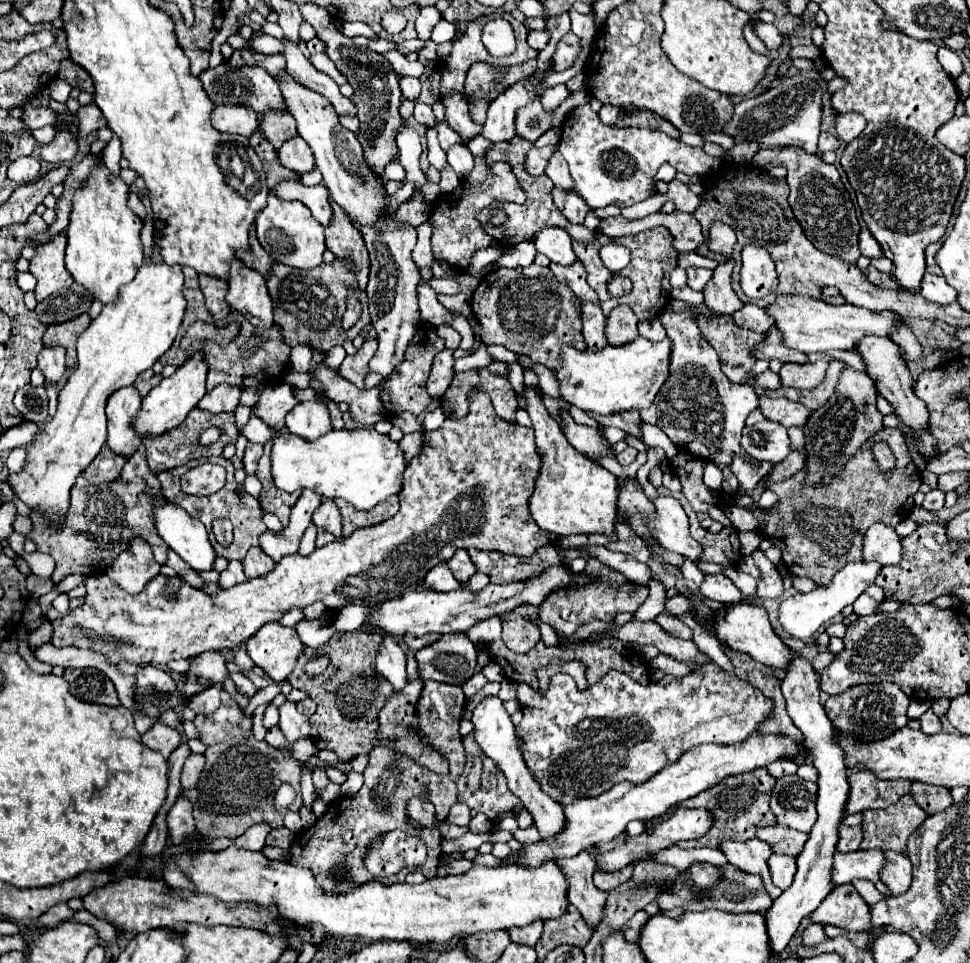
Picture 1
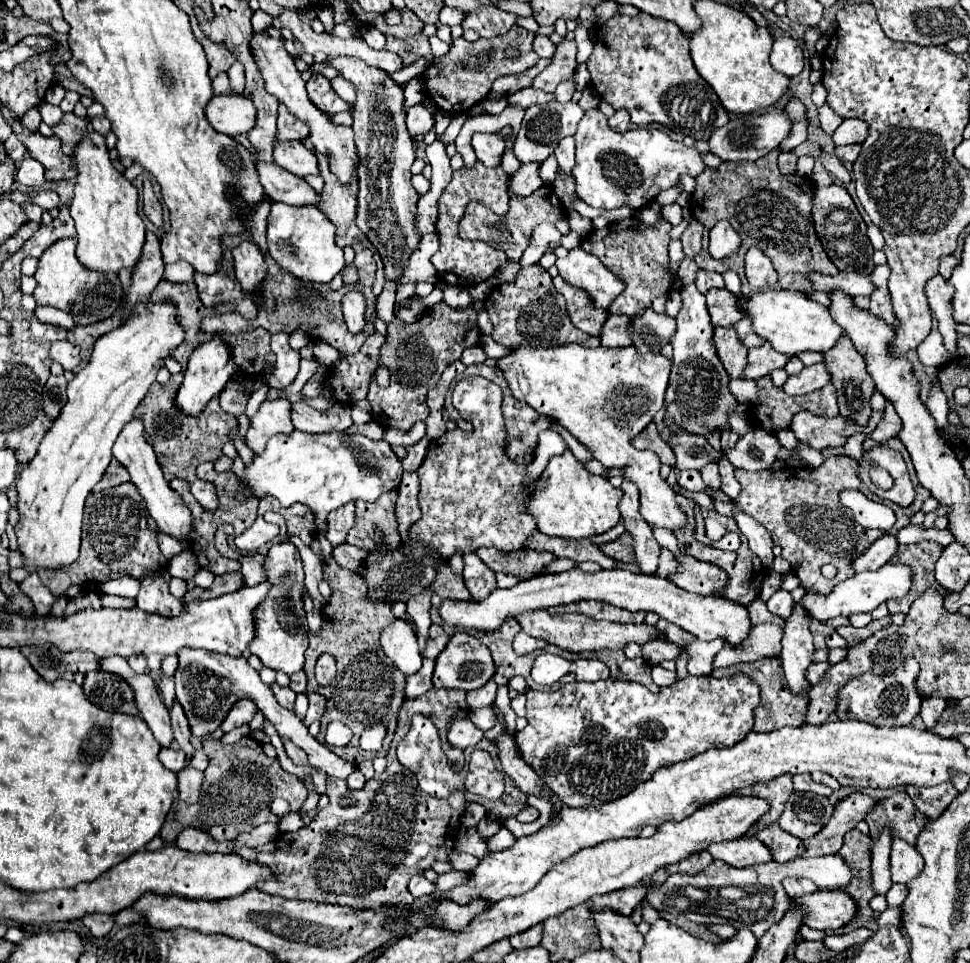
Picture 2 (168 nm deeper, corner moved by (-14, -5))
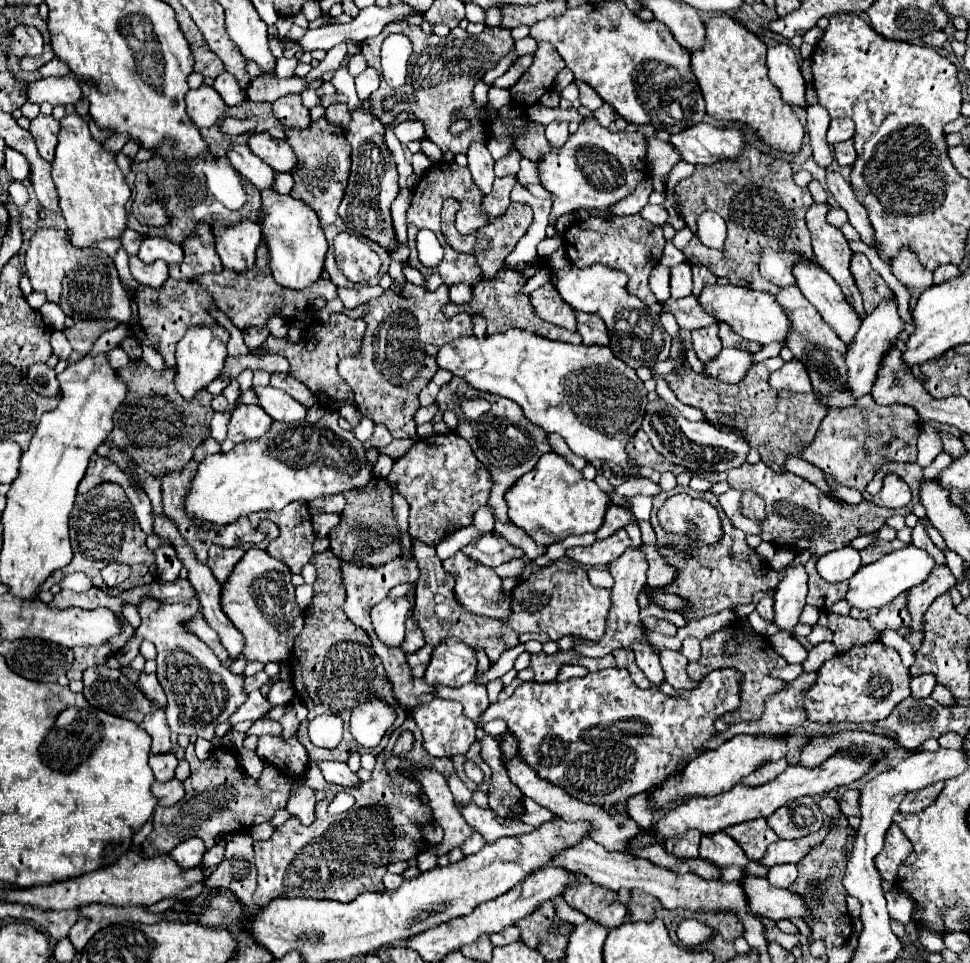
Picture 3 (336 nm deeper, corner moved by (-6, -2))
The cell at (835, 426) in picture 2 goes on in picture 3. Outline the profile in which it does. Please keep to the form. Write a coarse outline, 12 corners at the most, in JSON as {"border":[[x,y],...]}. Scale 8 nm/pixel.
{"border":[[867,394],[831,408],[803,458],[865,492],[917,460],[919,416]]}

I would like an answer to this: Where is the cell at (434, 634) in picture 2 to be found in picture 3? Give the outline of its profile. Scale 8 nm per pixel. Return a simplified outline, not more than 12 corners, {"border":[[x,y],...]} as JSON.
{"border":[[409,618],[405,654],[415,654],[425,646],[421,628]]}

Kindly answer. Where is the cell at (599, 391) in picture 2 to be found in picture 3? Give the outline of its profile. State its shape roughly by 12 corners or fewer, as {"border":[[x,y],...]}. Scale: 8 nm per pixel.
{"border":[[511,328],[439,368],[587,462],[633,468],[647,388],[607,346]]}

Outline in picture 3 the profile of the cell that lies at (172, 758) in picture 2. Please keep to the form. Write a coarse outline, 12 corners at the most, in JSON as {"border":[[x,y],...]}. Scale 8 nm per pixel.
{"border":[[173,752],[151,754],[149,766],[159,782],[171,780],[177,768]]}

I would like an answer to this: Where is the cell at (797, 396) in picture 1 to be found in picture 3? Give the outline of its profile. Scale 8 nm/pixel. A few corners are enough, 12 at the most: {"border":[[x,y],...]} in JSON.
{"border":[[753,364],[737,384],[689,368],[665,380],[711,424],[747,436],[777,472],[829,410],[777,392]]}

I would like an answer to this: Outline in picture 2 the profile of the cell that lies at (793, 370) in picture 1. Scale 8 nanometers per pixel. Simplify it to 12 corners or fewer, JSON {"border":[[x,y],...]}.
{"border":[[823,363],[803,367],[783,383],[787,395],[805,395],[831,381]]}

